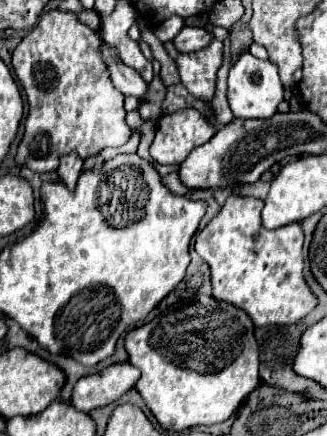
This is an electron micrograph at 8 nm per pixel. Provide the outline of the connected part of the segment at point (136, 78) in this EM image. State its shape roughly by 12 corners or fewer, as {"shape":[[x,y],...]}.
{"shape":[[103,43],[113,85],[123,95],[143,99],[149,83],[137,71],[115,63]]}

